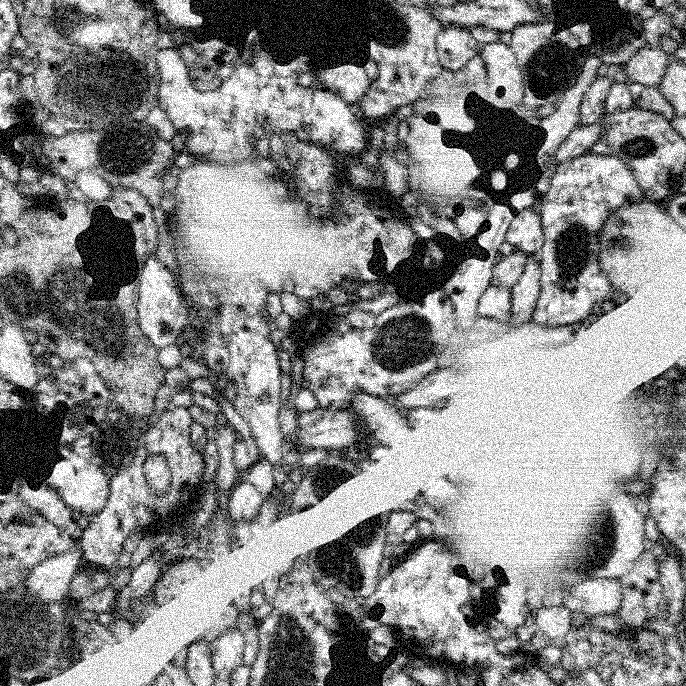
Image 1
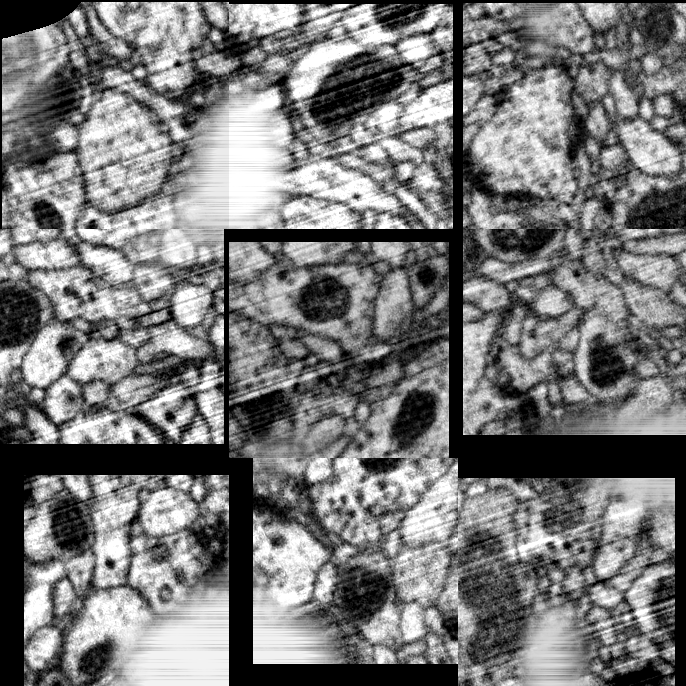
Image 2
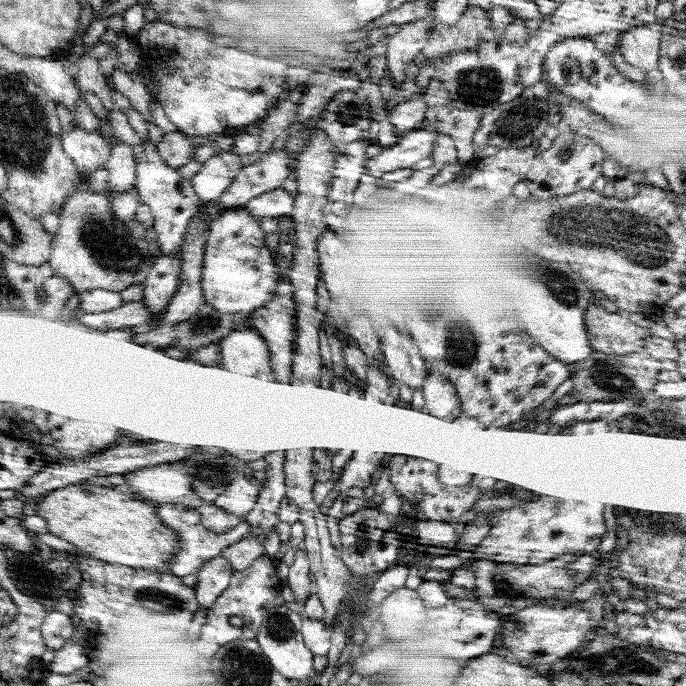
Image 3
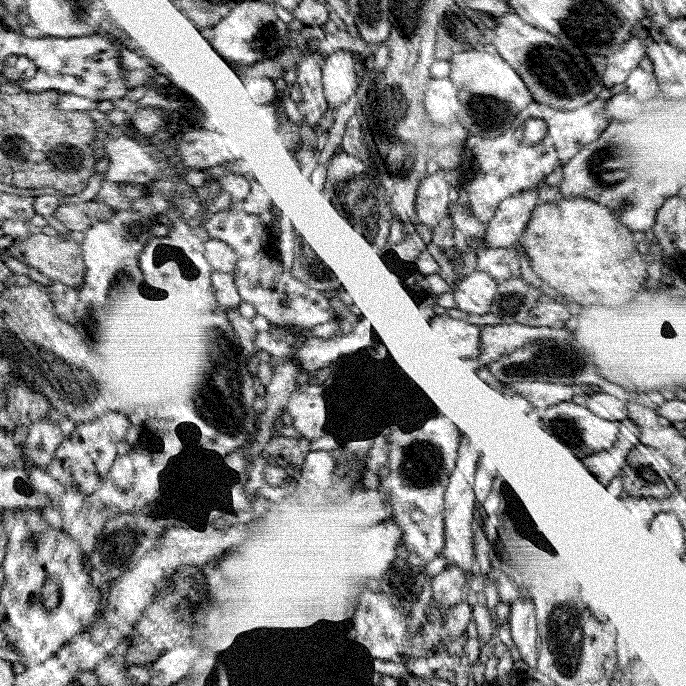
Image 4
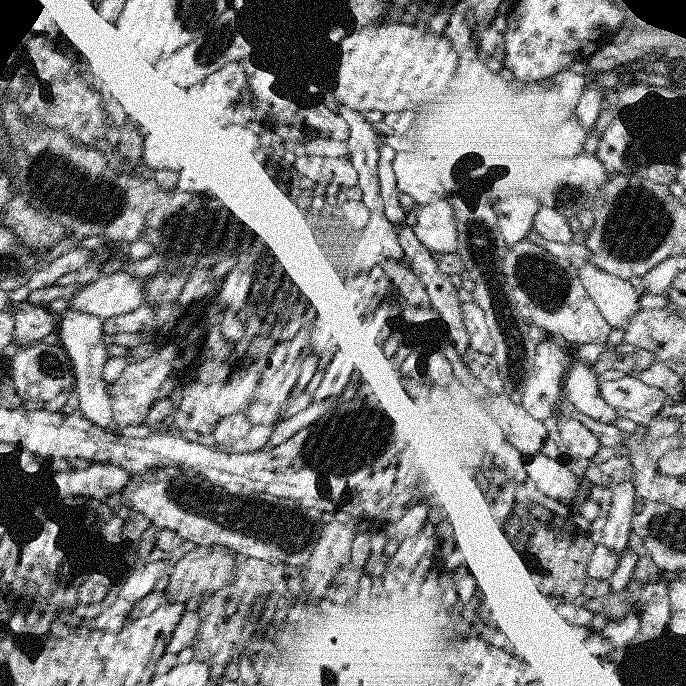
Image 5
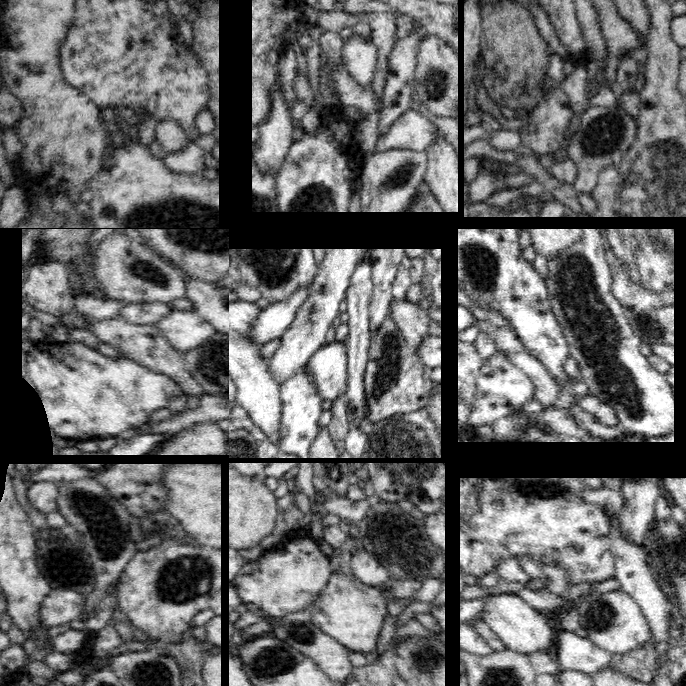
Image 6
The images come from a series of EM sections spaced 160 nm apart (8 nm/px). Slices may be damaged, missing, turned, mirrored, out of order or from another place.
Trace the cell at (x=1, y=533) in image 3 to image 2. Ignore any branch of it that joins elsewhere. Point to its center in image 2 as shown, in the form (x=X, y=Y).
(x=112, y=46)

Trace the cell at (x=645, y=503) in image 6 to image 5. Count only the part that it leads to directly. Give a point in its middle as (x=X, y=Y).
(x=79, y=335)

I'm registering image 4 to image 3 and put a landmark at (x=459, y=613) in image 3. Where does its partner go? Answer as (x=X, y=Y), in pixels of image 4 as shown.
(x=297, y=68)

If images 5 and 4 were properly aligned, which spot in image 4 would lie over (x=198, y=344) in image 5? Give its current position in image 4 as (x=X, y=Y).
(x=305, y=159)

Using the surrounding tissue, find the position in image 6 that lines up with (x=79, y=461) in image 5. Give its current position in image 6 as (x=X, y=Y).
(x=676, y=529)

